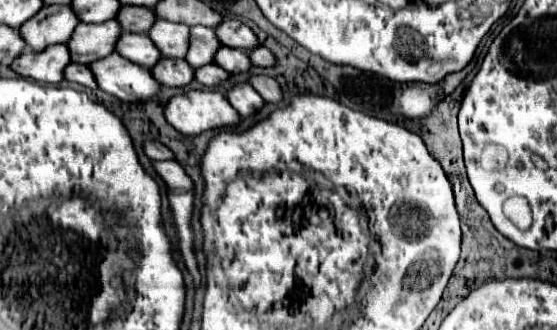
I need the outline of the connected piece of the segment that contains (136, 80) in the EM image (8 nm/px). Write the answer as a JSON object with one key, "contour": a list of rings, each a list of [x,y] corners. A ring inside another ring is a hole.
{"contour":[[[110,53],[110,57],[90,63],[90,71],[94,73],[98,87],[120,101],[132,103],[148,99],[160,87],[150,75],[150,69],[140,67],[118,53]]]}

